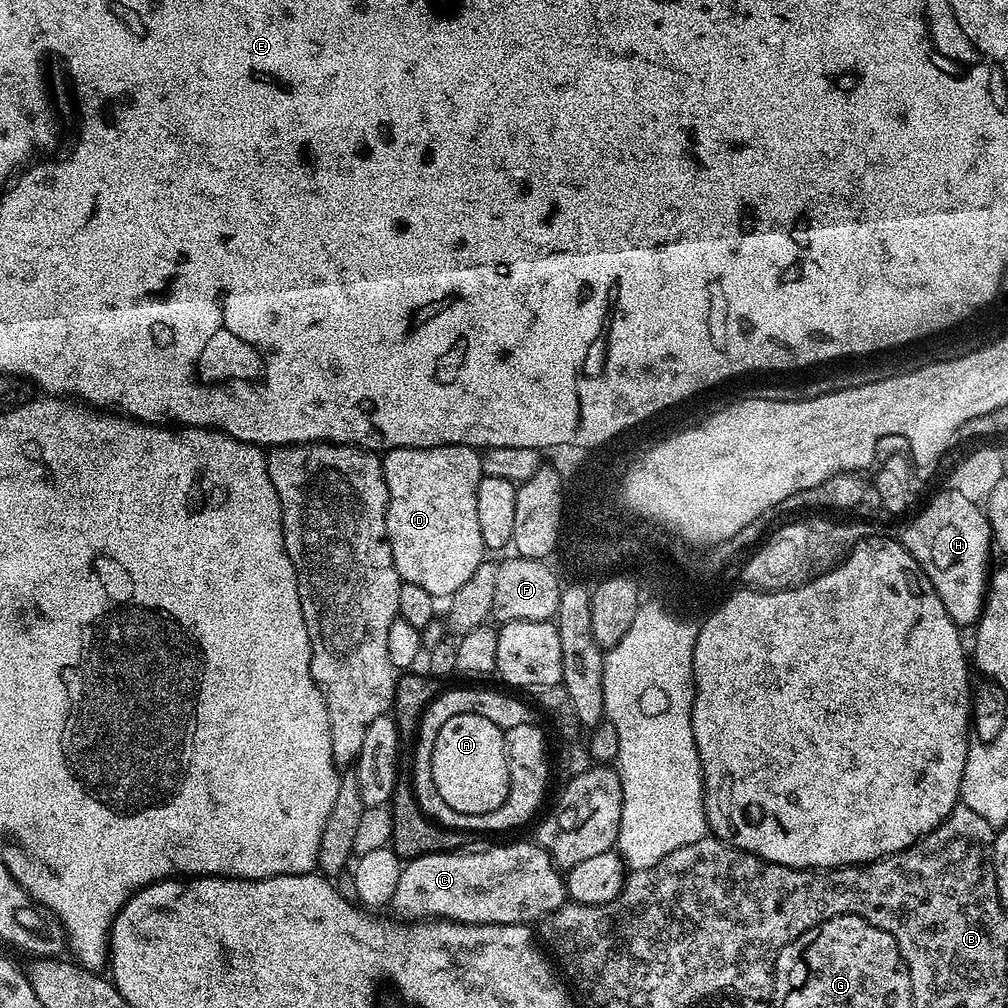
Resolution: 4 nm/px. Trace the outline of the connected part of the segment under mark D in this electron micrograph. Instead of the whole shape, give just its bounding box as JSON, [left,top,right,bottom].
[383,444,486,598]

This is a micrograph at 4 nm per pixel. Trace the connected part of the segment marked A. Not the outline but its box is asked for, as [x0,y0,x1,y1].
[432,714,508,814]

